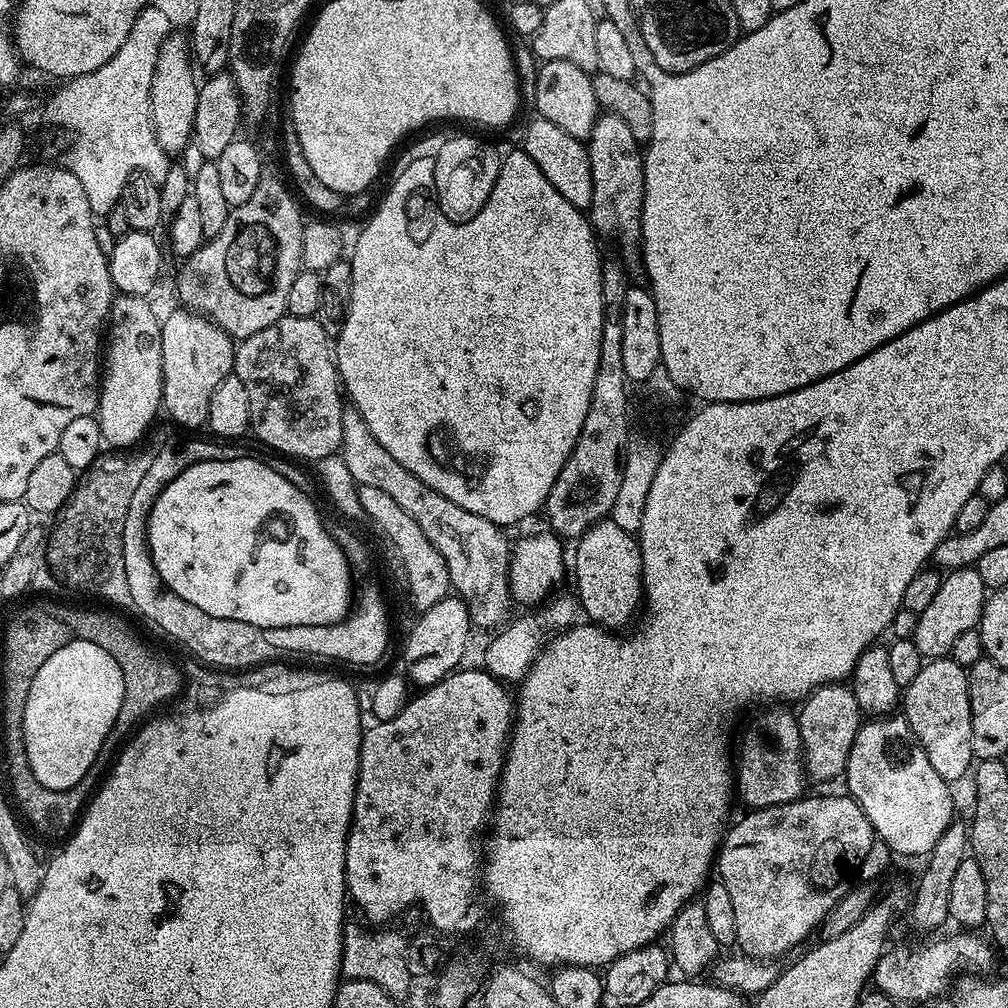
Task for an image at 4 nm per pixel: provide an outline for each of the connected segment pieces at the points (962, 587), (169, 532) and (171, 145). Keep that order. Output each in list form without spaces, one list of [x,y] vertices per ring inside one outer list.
[[[974,566],[959,568],[947,573],[938,586],[938,594],[930,601],[930,606],[922,610],[916,617],[916,629],[911,640],[924,655],[925,661],[947,657],[952,651],[955,640],[966,634],[966,630],[976,628],[982,618],[982,610],[986,599],[986,589],[982,578],[978,578],[978,570]]]
[[[255,455],[233,460],[197,460],[194,466],[182,470],[178,478],[161,490],[148,515],[148,549],[152,555],[152,565],[158,570],[161,585],[178,598],[198,606],[207,616],[246,621],[261,628],[264,624],[337,624],[348,615],[354,603],[354,569],[337,537],[324,529],[324,520],[316,509],[317,501],[307,496],[278,474],[271,463],[255,460]]]
[[[173,34],[162,42],[158,54],[158,66],[154,66],[154,78],[150,86],[150,114],[158,146],[169,154],[189,147],[194,126],[194,110],[198,110],[198,80],[192,77],[193,61],[190,59],[190,40],[187,35]]]

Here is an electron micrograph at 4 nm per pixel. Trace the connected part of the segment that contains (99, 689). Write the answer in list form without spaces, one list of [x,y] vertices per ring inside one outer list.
[[[69,639],[68,643],[46,658],[34,674],[30,695],[26,698],[24,711],[24,749],[30,758],[30,770],[42,786],[50,790],[70,790],[82,778],[93,771],[92,763],[100,751],[105,751],[107,736],[111,734],[122,707],[123,678],[118,663],[102,646],[90,641]]]

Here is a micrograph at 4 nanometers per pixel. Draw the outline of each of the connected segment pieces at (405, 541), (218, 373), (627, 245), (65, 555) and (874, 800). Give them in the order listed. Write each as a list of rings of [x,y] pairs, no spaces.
[[[359,486],[359,496],[363,515],[372,519],[388,535],[389,542],[400,555],[400,560],[404,563],[404,576],[408,579],[408,596],[416,610],[434,606],[434,602],[449,595],[452,583],[446,562],[442,562],[442,554],[434,550],[430,538],[422,534],[422,526],[418,526],[418,522],[414,522],[414,518],[410,518],[410,514],[406,514],[406,510],[402,510],[402,506],[390,498],[390,494],[377,490],[375,486]]]
[[[191,310],[172,312],[163,317],[160,325],[161,332],[161,362],[162,362],[162,392],[163,411],[176,424],[184,428],[203,429],[210,414],[210,398],[214,398],[214,390],[222,383],[222,378],[233,375],[236,366],[236,344],[232,337],[225,334],[215,322],[207,316],[201,316]]]
[[[601,114],[594,130],[586,141],[590,170],[594,182],[592,206],[586,215],[592,221],[592,231],[597,237],[617,240],[624,251],[622,260],[629,269],[639,269],[642,264],[640,249],[640,219],[644,205],[644,157],[642,144],[630,134],[630,126],[622,118]]]
[[[151,447],[136,451],[125,451],[125,456],[102,454],[89,468],[83,469],[76,489],[55,513],[52,530],[47,533],[47,566],[60,584],[65,589],[77,588],[101,596],[120,610],[127,609],[132,602],[130,586],[126,586],[126,566],[122,563],[122,526],[126,526],[130,498],[134,498],[134,490],[142,483],[154,455]]]
[[[889,714],[883,718],[872,718],[861,723],[858,734],[854,738],[854,746],[850,750],[848,766],[844,770],[843,779],[848,780],[847,795],[862,806],[866,818],[872,823],[872,831],[897,857],[927,857],[934,850],[938,838],[954,823],[952,816],[952,792],[949,781],[937,774],[934,766],[930,766],[930,758],[926,758],[926,750],[914,738],[908,721],[900,714]]]

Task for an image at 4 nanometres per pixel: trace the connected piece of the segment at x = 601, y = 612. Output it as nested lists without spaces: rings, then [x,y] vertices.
[[[605,518],[590,526],[575,541],[576,544],[576,592],[579,607],[589,621],[605,630],[620,630],[623,624],[633,623],[632,615],[642,604],[644,575],[640,541],[611,518]]]

